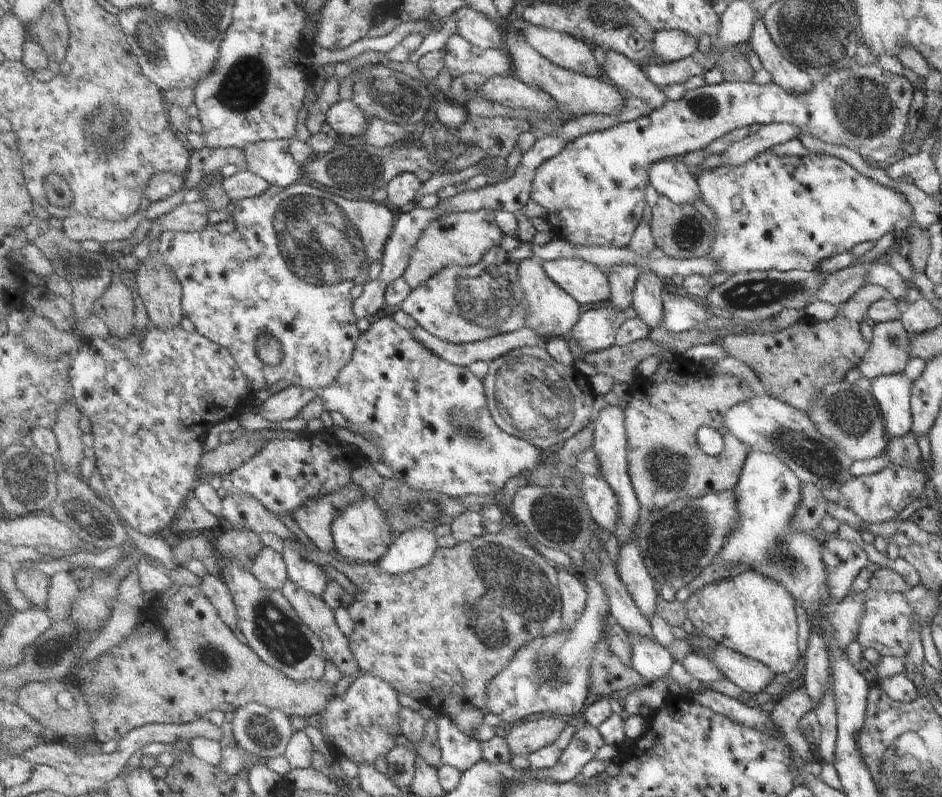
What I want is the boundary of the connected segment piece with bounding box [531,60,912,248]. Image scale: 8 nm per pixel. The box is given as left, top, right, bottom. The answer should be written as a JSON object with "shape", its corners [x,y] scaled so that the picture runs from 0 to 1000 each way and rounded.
{"shape":[[[906,75],[902,83],[898,84],[862,103],[861,110],[852,118],[838,118],[818,103],[803,107],[796,103],[765,102],[760,107],[748,105],[729,113],[723,124],[708,125],[704,136],[691,141],[689,146],[603,177],[596,193],[570,211],[564,250],[579,261],[580,276],[586,292],[603,309],[668,310],[678,281],[683,279],[683,263],[687,257],[685,236],[692,233],[689,211],[702,201],[723,199],[731,191],[748,186],[753,178],[770,171],[776,163],[797,156],[842,156],[850,166],[857,166],[857,169],[876,181],[898,183],[910,191],[916,201],[927,201],[929,208],[941,213],[943,208],[962,196],[959,192],[959,166],[963,161],[963,141],[967,133],[967,105],[959,94],[938,89],[931,78],[915,83]]]}

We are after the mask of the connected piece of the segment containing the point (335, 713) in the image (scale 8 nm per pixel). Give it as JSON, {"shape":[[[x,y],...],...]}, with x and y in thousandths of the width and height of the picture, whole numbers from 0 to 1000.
{"shape":[[[385,842],[367,868],[351,876],[345,893],[328,898],[324,905],[339,913],[352,930],[348,936],[356,954],[359,955],[362,949],[379,960],[385,956],[398,960],[404,949],[411,951],[417,939],[425,936],[421,934],[421,921],[426,921],[424,893],[428,886],[421,878],[424,871],[413,854]]]}

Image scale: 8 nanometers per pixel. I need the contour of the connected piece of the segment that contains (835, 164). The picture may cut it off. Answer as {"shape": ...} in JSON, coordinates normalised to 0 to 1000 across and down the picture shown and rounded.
{"shape":[[[810,189],[787,208],[745,212],[739,223],[742,248],[759,271],[759,296],[749,324],[757,326],[762,341],[770,344],[814,339],[863,340],[869,326],[901,315],[911,304],[933,305],[958,294],[965,284],[967,271],[970,271],[959,245],[950,243],[945,236],[921,225],[882,194],[860,192],[844,198],[812,193]]]}

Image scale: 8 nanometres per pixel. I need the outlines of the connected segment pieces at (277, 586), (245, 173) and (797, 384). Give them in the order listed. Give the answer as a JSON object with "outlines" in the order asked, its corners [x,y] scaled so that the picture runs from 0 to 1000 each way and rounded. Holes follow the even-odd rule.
{"outlines":[[[[282,685],[273,695],[268,718],[273,723],[273,728],[277,728],[277,733],[283,735],[286,740],[299,740],[303,730],[307,728],[300,694]]],[[[262,212],[239,222],[237,228],[237,238],[243,243],[246,252],[280,245],[287,233],[286,227],[280,222]]],[[[918,356],[891,381],[891,396],[884,399],[880,409],[856,404],[850,399],[844,407],[823,417],[774,419],[759,430],[770,439],[772,448],[795,459],[812,484],[814,496],[838,507],[852,519],[859,519],[874,484],[894,478],[899,464],[909,462],[909,457],[918,452],[923,432],[910,417],[908,437],[908,424],[903,424],[903,417],[908,419],[908,404],[917,400],[923,383],[939,374],[944,375],[945,369],[938,361],[931,356]],[[878,412],[882,412],[882,422]]]]}

